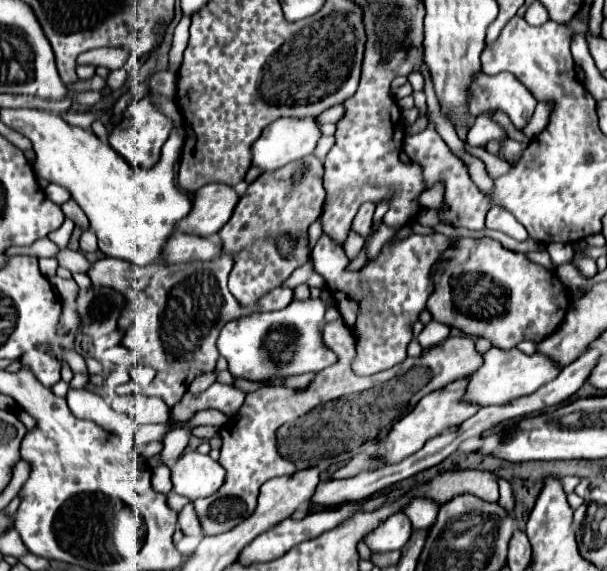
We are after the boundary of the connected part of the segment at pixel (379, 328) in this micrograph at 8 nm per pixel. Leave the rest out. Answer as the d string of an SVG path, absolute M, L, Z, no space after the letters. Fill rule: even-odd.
M326 234L314 246L310 260L316 272L326 280L344 322L356 336L358 356L352 362L352 370L358 376L370 376L404 362L406 346L412 340L412 324L426 308L426 300L432 294L432 264L444 256L454 240L442 234L410 234L396 244L384 244L374 262L358 272L346 272L348 258L344 248L330 240Z

